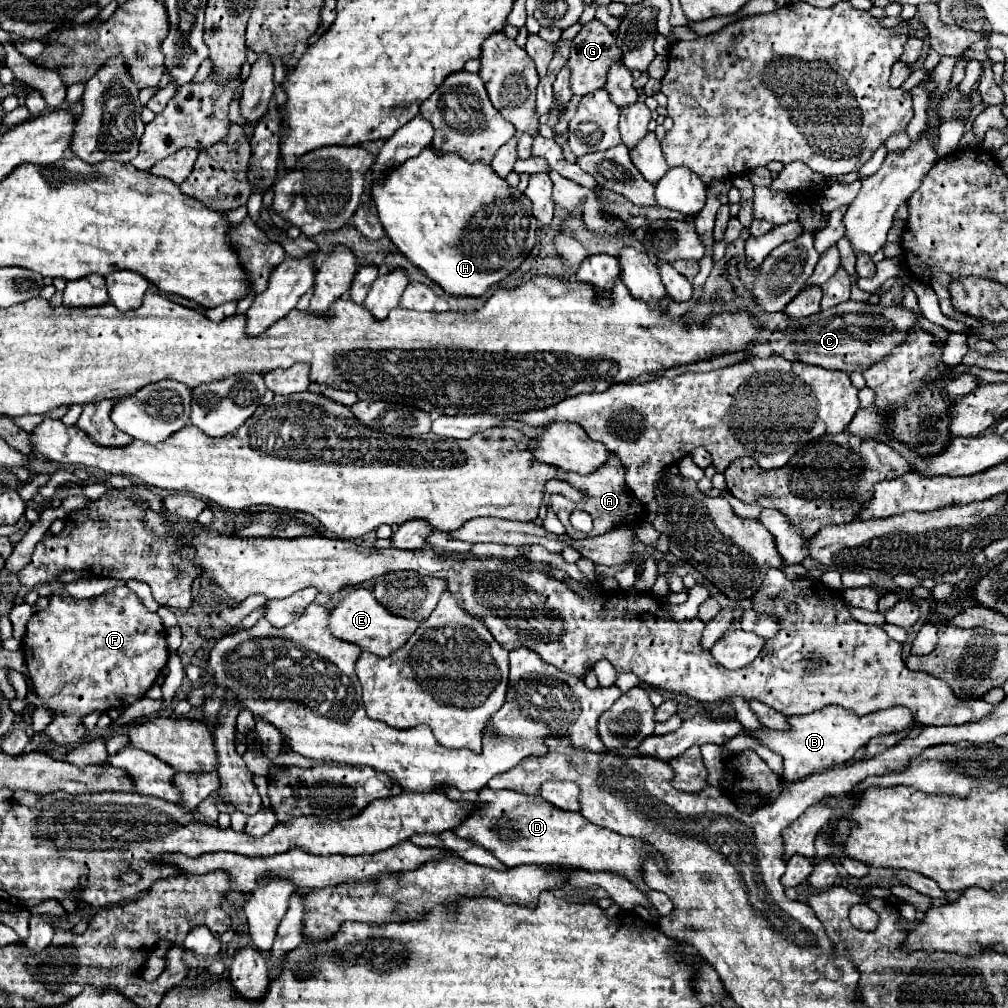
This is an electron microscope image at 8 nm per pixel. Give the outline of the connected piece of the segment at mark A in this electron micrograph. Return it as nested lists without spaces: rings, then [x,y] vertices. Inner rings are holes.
[[[612,454],[612,462],[608,462],[608,466],[602,466],[600,470],[596,470],[596,474],[580,476],[580,474],[568,472],[568,474],[566,474],[566,482],[572,484],[572,486],[576,486],[576,488],[580,488],[582,492],[588,494],[588,500],[584,500],[584,502],[580,502],[580,504],[574,504],[574,502],[570,502],[568,498],[558,496],[558,494],[552,496],[552,510],[556,512],[556,516],[558,516],[560,522],[564,524],[566,534],[572,536],[572,538],[592,538],[592,536],[596,536],[596,534],[604,534],[604,532],[612,530],[612,526],[616,526],[616,524],[620,524],[620,522],[628,522],[628,524],[640,522],[642,516],[644,516],[644,510],[642,510],[638,498],[634,498],[634,494],[626,488],[626,482],[624,482],[624,466],[620,466],[620,460],[616,458],[616,454]],[[574,510],[584,510],[584,512],[588,512],[588,514],[592,516],[592,522],[594,522],[592,532],[584,534],[584,532],[578,532],[578,530],[572,528],[572,524],[570,524],[570,514],[572,514]]]

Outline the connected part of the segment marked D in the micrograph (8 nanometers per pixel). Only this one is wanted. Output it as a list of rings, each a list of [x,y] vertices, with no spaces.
[[[446,784],[438,786],[436,790],[446,794],[450,800],[474,804],[474,810],[466,816],[466,820],[454,826],[452,832],[464,840],[472,840],[474,844],[482,846],[508,868],[520,864],[564,864],[580,866],[588,872],[610,870],[642,890],[660,916],[667,916],[673,910],[673,903],[668,896],[662,892],[652,892],[644,884],[644,878],[640,874],[640,866],[644,864],[648,852],[652,858],[660,860],[660,856],[654,854],[646,842],[624,838],[608,828],[592,826],[582,814],[558,810],[540,796],[524,796],[514,790],[492,790],[488,786],[476,792],[460,792],[456,786]]]

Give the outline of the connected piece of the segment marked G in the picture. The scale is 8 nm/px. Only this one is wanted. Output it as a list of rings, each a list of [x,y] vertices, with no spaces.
[[[598,20],[586,24],[578,36],[572,40],[570,48],[570,58],[568,58],[568,68],[570,68],[570,88],[576,96],[586,96],[598,88],[604,88],[606,84],[606,74],[612,66],[612,62],[622,62],[622,52],[616,46],[612,32]]]

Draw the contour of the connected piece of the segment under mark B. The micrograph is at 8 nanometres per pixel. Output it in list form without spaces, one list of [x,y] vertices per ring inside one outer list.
[[[828,706],[806,716],[790,716],[788,722],[792,726],[792,730],[788,732],[776,732],[768,728],[754,732],[754,736],[760,738],[764,746],[768,746],[770,750],[778,752],[784,758],[784,780],[788,782],[796,782],[816,772],[842,766],[848,760],[852,760],[856,750],[864,748],[870,738],[878,734],[900,732],[910,724],[914,724],[912,714],[908,714],[908,710],[904,710],[902,706],[878,710],[866,716],[858,716],[856,712],[846,710],[842,706]]]

